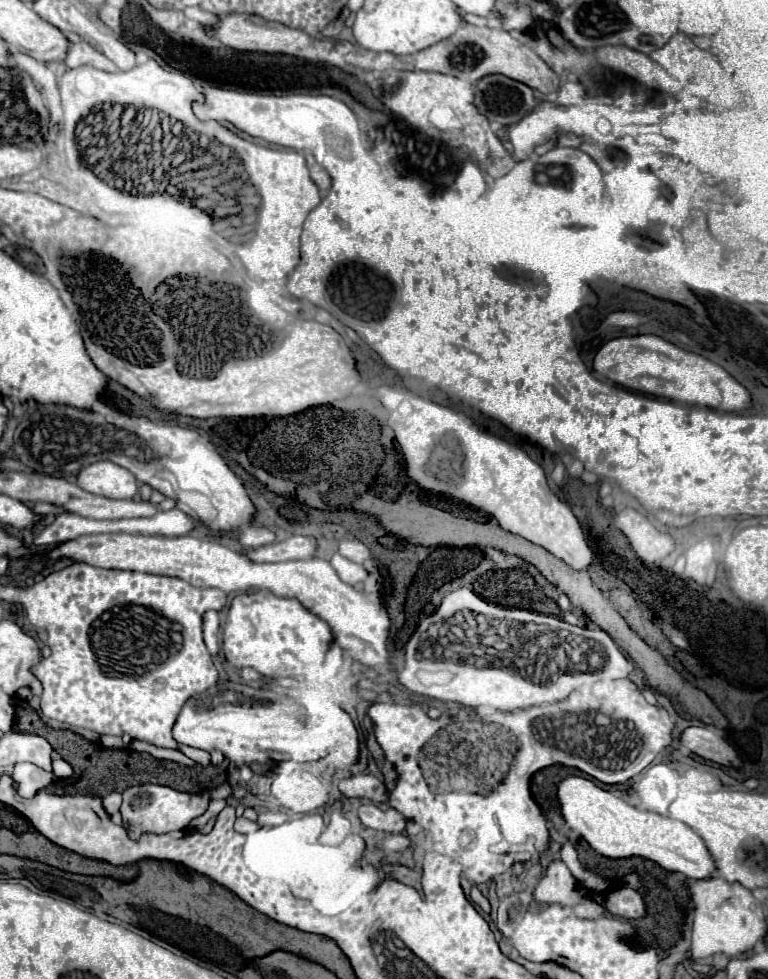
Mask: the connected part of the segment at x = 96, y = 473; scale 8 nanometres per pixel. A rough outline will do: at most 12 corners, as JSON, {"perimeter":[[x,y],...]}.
{"perimeter":[[112,461],[78,473],[76,485],[108,499],[132,499],[134,475]]}

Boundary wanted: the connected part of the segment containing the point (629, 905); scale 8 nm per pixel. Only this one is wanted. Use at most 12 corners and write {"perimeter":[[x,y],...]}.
{"perimeter":[[614,889],[604,903],[612,915],[640,919],[644,899],[636,889]]}

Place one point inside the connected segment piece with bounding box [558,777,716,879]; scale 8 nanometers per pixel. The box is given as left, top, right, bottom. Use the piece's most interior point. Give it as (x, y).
(615, 828)

